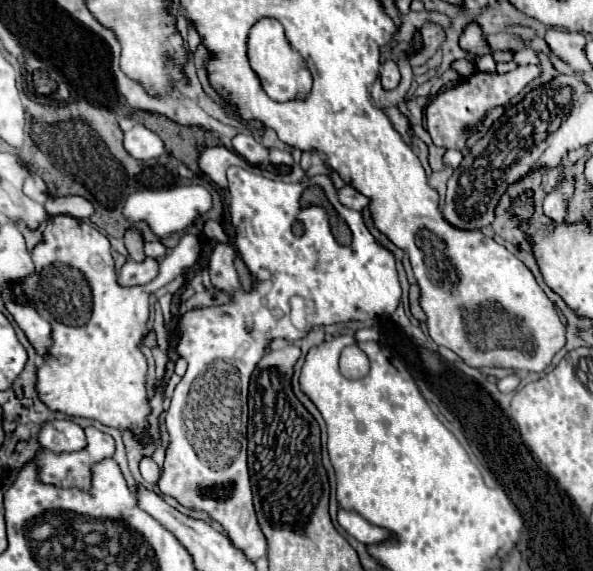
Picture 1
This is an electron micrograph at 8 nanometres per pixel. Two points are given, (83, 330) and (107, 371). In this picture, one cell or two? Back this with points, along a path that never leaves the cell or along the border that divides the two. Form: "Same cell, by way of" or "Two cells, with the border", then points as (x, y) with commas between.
Same cell, by way of (89, 352)

